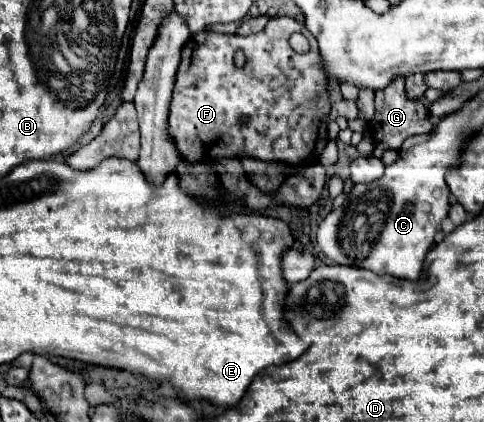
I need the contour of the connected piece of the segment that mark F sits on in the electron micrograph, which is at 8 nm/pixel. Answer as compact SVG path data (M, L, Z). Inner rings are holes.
M274 17L268 21L266 29L256 35L220 35L212 31L196 33L188 39L182 49L182 63L178 67L174 97L170 105L170 135L176 141L180 155L190 161L216 161L220 157L240 157L250 155L266 161L284 161L292 165L308 165L318 161L328 137L328 77L322 71L322 61L318 53L316 37L292 17ZM292 33L302 33L310 41L310 53L298 55L288 45ZM242 49L246 55L244 67L236 67L234 55ZM248 115L248 123L240 125L240 117Z

